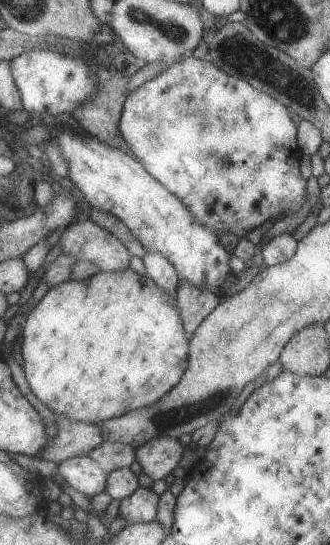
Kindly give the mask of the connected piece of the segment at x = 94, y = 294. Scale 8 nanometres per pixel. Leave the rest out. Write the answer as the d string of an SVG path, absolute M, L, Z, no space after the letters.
M130 268L119 272L100 272L91 279L82 281L71 279L49 289L43 299L27 315L24 328L21 330L20 341L23 371L30 391L52 413L65 416L73 422L99 424L125 416L134 410L147 409L149 406L157 404L177 385L180 385L181 379L189 366L190 337L185 330L184 319L181 318L176 295L167 294L147 275L139 275L137 271Z

